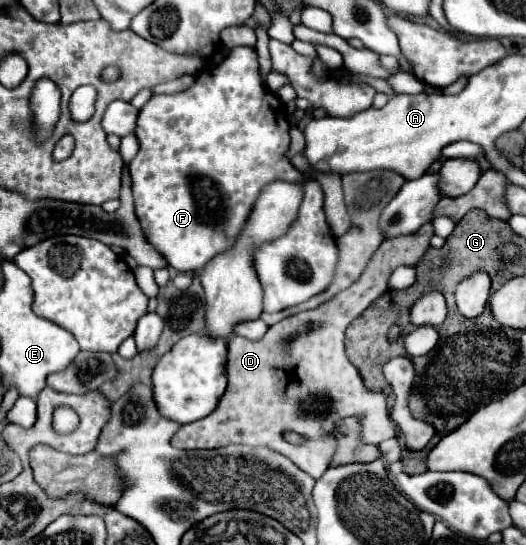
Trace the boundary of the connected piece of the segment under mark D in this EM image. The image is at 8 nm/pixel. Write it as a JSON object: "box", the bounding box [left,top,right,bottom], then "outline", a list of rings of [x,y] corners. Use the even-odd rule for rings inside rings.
{"box":[172,223,434,479],"outline":[[[426,223],[416,233],[386,239],[380,245],[380,249],[374,253],[372,261],[368,263],[366,273],[362,273],[362,277],[352,287],[338,293],[328,303],[324,303],[324,305],[320,305],[312,311],[296,313],[296,315],[272,325],[260,341],[248,341],[248,339],[236,337],[236,335],[230,337],[230,341],[228,341],[228,387],[226,387],[226,393],[222,395],[218,407],[208,417],[182,425],[182,429],[172,439],[172,447],[216,449],[216,447],[226,447],[226,445],[232,445],[232,443],[250,445],[250,447],[268,445],[270,449],[290,457],[302,471],[310,473],[314,479],[318,479],[318,477],[324,475],[324,471],[332,463],[332,455],[334,455],[334,449],[336,449],[334,429],[336,429],[336,423],[340,419],[352,417],[352,415],[362,417],[362,431],[364,431],[362,439],[364,439],[364,443],[378,445],[378,443],[394,437],[396,425],[390,419],[390,413],[388,413],[388,407],[386,407],[386,395],[370,391],[364,385],[358,369],[348,361],[346,351],[344,351],[344,331],[374,299],[378,299],[388,289],[388,279],[390,279],[390,275],[396,267],[400,267],[400,265],[416,267],[422,261],[426,251],[430,249],[430,237],[432,235],[434,235],[434,227],[432,227],[432,223]],[[282,341],[290,341],[288,351],[282,349]],[[286,431],[294,431],[298,435],[302,435],[304,443],[302,445],[288,443],[286,439],[282,439],[282,435]]]}

